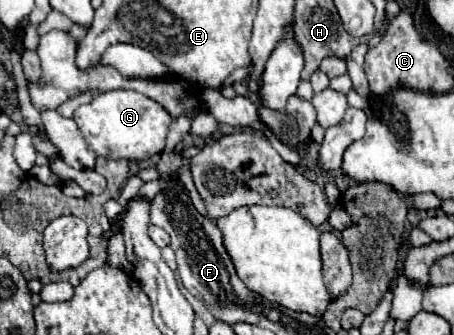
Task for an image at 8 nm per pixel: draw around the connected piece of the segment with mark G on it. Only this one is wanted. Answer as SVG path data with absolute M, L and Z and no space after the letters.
M111 90L97 94L89 104L79 106L73 114L73 120L77 122L89 148L97 156L105 156L113 160L117 158L143 160L163 152L165 136L169 132L169 124L173 118L161 104L139 92Z

